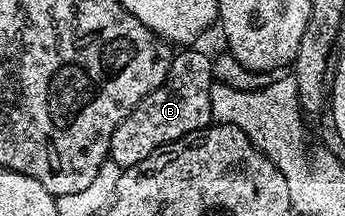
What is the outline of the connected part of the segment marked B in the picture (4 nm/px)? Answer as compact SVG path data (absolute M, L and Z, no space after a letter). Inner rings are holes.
M196 48L181 49L184 50L181 54L173 53L166 80L162 80L162 84L158 84L154 92L147 94L130 112L130 116L126 116L122 124L118 124L118 128L114 128L114 136L110 136L110 148L108 149L111 162L121 168L133 166L138 164L138 160L146 160L146 156L150 156L155 150L160 150L170 145L171 142L177 142L178 139L185 138L188 134L205 130L206 127L213 125L212 101L210 100L210 92L214 85L212 62L202 51L192 49Z

